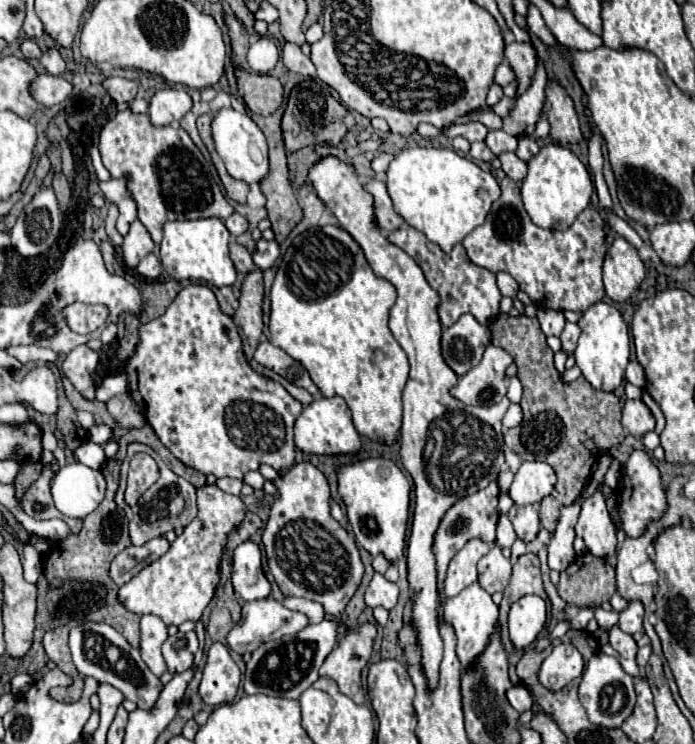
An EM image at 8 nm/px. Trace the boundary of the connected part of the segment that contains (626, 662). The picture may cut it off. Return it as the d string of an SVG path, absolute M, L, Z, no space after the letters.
M613 626L611 632L609 632L609 644L617 650L617 654L619 654L619 662L621 662L623 670L625 670L629 676L633 676L633 678L643 676L641 670L639 670L639 666L637 666L637 662L635 662L637 644L635 644L633 636L621 632L619 626Z

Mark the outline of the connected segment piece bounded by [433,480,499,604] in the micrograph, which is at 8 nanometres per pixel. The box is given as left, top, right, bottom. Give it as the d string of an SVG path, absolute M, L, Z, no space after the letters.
M491 480L491 484L487 488L483 488L481 492L475 492L473 496L465 496L461 500L457 500L457 504L453 504L453 508L449 508L449 512L445 512L439 528L437 528L437 536L433 540L433 554L437 560L437 582L439 582L439 598L441 604L445 602L445 592L443 592L443 580L445 580L445 572L449 566L449 560L473 538L481 536L481 540L485 542L493 542L495 540L495 526L497 526L497 502L499 502L499 484L497 480Z

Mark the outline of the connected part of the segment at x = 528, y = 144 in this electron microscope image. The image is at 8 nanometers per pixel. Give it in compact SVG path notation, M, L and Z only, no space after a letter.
M527 136L519 138L519 148L517 148L515 154L517 154L523 162L529 162L533 156L537 156L537 152L539 152L539 146L537 146L535 140L531 140L531 138L527 138Z

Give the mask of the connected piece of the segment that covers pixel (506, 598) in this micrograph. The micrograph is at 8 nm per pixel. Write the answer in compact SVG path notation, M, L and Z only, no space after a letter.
M527 552L523 556L517 558L517 562L513 564L513 576L509 586L503 590L503 602L501 602L501 626L507 628L507 610L509 604L513 604L517 598L525 596L525 594L537 594L541 598L547 600L547 594L543 590L543 582L541 582L541 570L539 570L539 558L533 552Z

